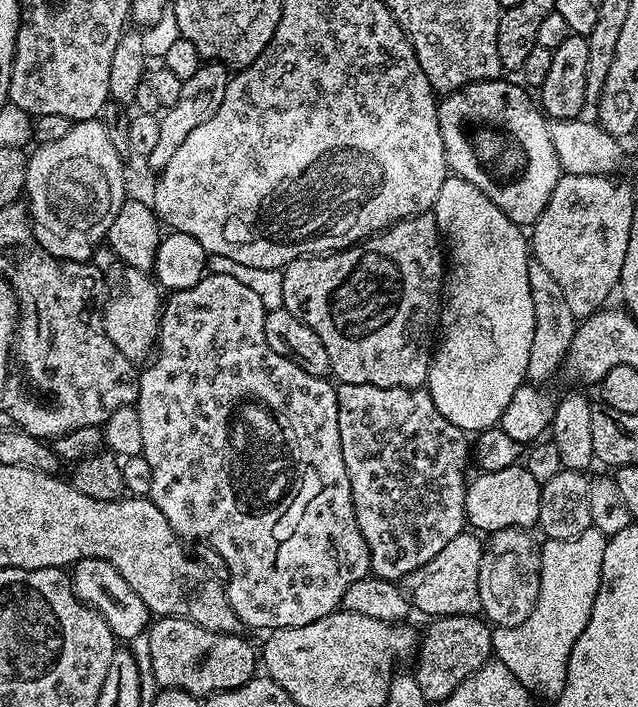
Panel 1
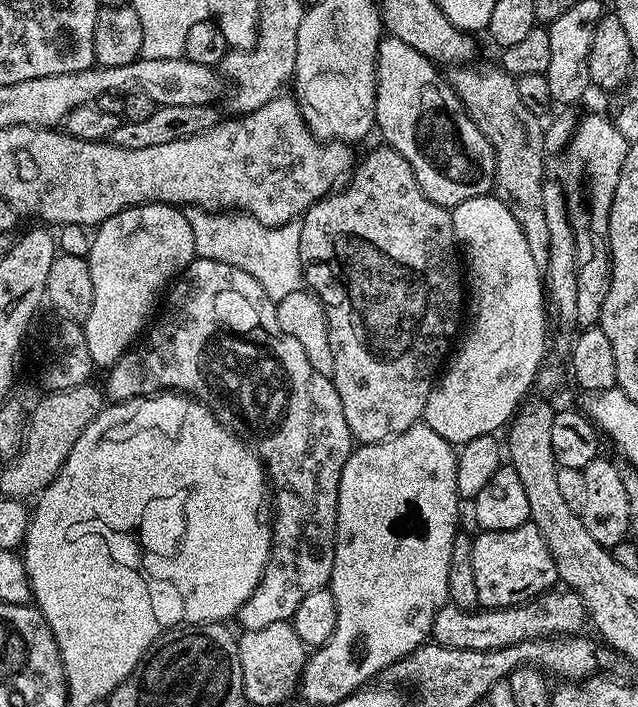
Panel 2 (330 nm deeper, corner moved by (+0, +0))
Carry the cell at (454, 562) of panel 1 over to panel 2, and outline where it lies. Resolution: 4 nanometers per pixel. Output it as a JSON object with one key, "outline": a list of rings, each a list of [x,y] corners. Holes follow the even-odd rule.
{"outline":[[[529,522],[514,530],[481,531],[479,535],[472,542],[472,561],[474,586],[478,586],[481,609],[514,608],[518,604],[527,604],[557,583],[554,558],[538,526]]]}

